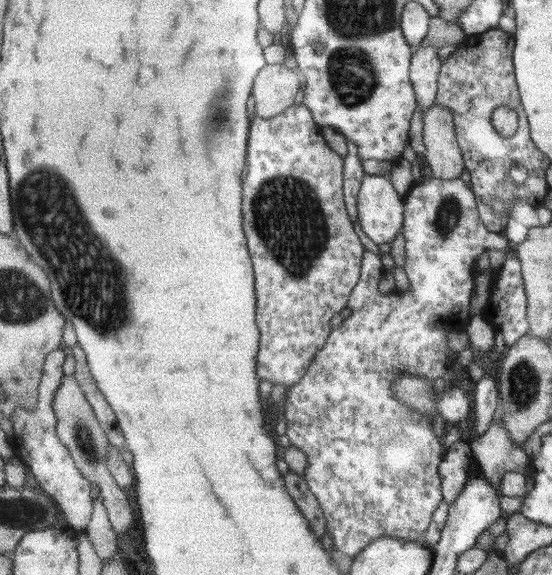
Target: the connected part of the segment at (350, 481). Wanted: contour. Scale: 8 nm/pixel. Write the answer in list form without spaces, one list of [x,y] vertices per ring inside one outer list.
[[[425,175],[422,181],[411,187],[402,198],[403,219],[401,232],[405,241],[403,269],[409,283],[408,290],[399,291],[395,289],[385,294],[378,292],[376,287],[370,285],[370,281],[368,281],[368,252],[364,252],[363,271],[360,272],[359,283],[355,284],[355,287],[351,289],[348,298],[347,306],[350,309],[350,315],[343,319],[340,327],[332,329],[322,349],[315,353],[313,363],[310,365],[306,375],[296,385],[288,388],[285,395],[284,416],[287,424],[285,434],[289,438],[291,445],[304,450],[304,453],[307,455],[309,464],[303,478],[307,481],[312,493],[316,493],[316,497],[320,497],[319,506],[320,509],[324,509],[323,516],[327,519],[327,528],[332,539],[333,549],[351,557],[358,555],[368,544],[382,536],[404,539],[405,541],[412,541],[412,543],[417,542],[420,535],[424,533],[426,526],[430,523],[432,512],[443,500],[440,491],[440,478],[437,472],[438,464],[442,461],[443,453],[445,453],[444,448],[440,446],[440,438],[434,436],[431,423],[422,414],[419,414],[414,408],[405,406],[401,401],[391,396],[393,395],[391,385],[393,384],[393,379],[396,379],[401,371],[407,371],[407,373],[413,373],[413,375],[419,375],[419,377],[425,377],[425,379],[430,380],[440,377],[446,386],[451,385],[450,381],[456,372],[452,363],[453,353],[448,348],[448,344],[446,344],[446,333],[456,329],[456,321],[460,321],[460,319],[466,321],[470,316],[468,314],[468,303],[470,303],[470,291],[472,291],[473,277],[472,273],[470,273],[472,265],[474,265],[480,253],[486,253],[489,249],[496,249],[496,251],[504,253],[509,248],[512,248],[504,235],[488,232],[484,228],[484,225],[478,218],[473,193],[459,177],[438,179]]]

